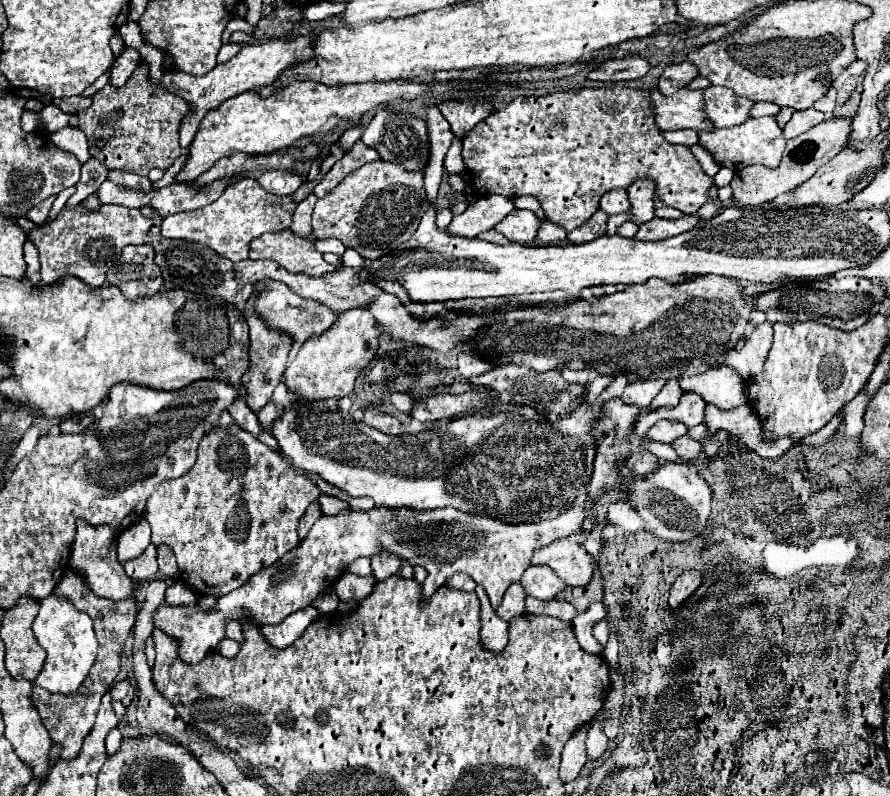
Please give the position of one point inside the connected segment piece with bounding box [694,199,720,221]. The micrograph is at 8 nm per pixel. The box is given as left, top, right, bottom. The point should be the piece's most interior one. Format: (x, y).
(709, 208)

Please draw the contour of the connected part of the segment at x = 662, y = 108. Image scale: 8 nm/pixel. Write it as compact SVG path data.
M658 87L648 89L650 93L650 109L654 113L656 127L660 131L676 131L676 129L712 129L714 125L706 121L702 111L704 99L702 91L680 89L674 95L666 97Z

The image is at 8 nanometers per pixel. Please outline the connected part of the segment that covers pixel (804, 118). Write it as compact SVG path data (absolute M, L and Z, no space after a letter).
M804 109L804 111L794 111L792 119L786 123L786 127L782 129L784 131L784 137L788 139L794 139L794 135L800 135L804 131L808 131L810 127L822 123L826 119L824 113L816 111L816 109Z

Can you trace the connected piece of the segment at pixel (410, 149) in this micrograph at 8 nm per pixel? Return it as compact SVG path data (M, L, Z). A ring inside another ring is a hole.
M380 109L372 121L368 123L362 141L376 149L382 161L390 161L390 163L398 163L402 165L406 171L420 171L426 169L428 165L428 157L430 157L430 143L428 143L428 131L426 131L426 123L422 119L416 119L412 115L394 115L386 109Z

